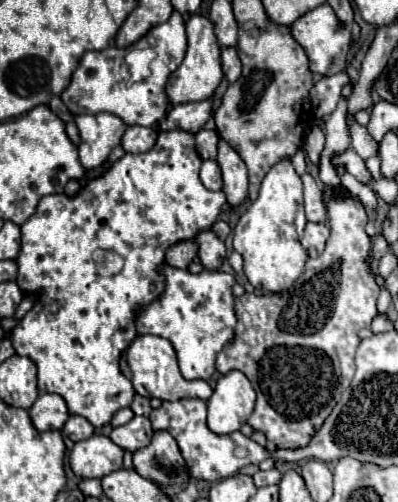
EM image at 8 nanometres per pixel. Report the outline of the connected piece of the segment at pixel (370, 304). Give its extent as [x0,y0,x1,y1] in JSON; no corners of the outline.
[216,192,380,448]

